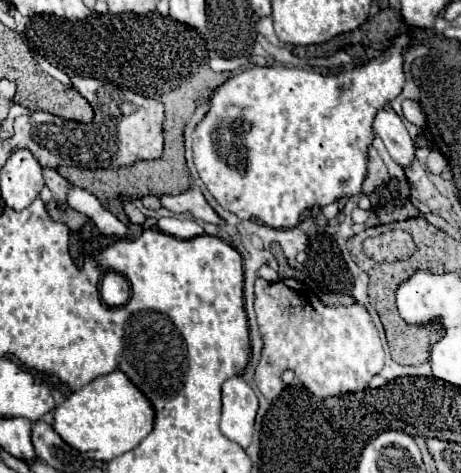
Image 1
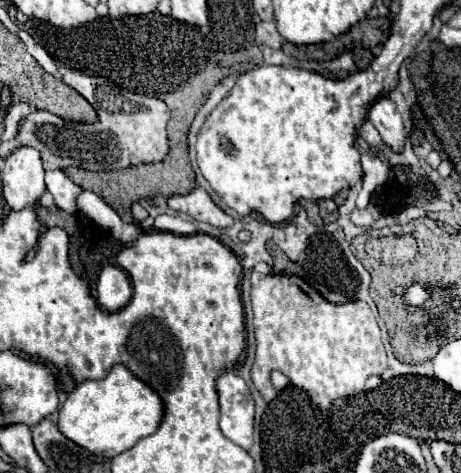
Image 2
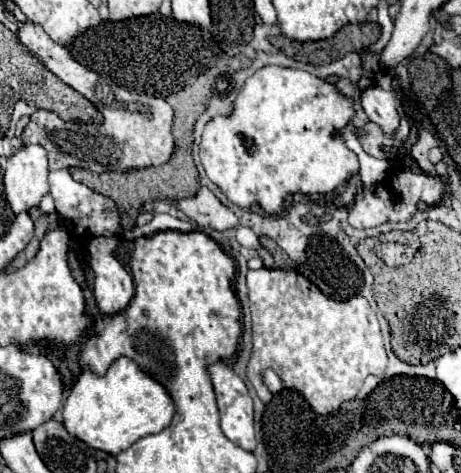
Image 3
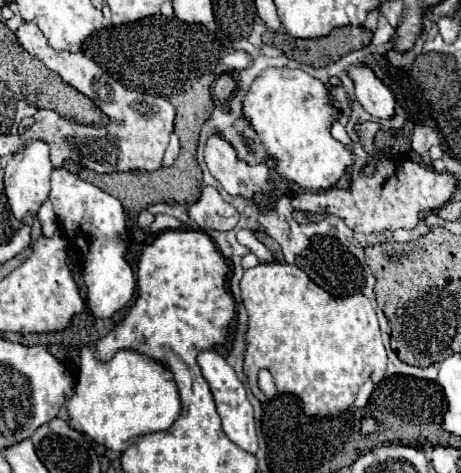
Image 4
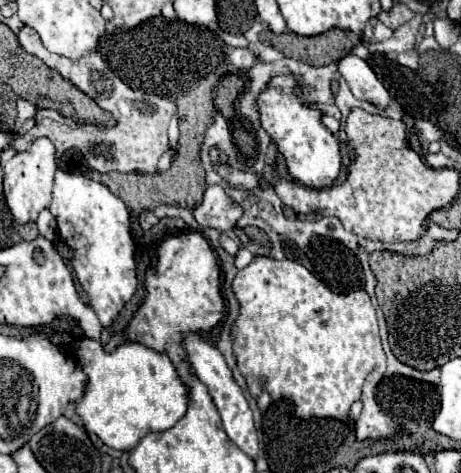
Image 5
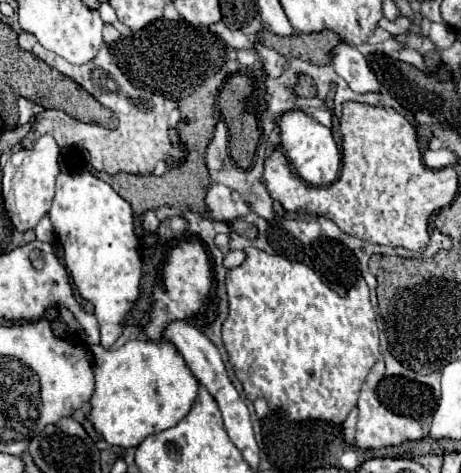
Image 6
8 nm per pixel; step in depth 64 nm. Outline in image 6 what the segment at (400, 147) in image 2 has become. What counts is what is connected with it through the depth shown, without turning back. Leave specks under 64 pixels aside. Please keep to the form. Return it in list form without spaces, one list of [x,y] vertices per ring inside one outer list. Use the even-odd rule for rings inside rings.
[[[340,44],[334,50],[334,70],[348,82],[348,86],[358,94],[380,92],[380,82],[368,68],[366,58],[350,44]]]

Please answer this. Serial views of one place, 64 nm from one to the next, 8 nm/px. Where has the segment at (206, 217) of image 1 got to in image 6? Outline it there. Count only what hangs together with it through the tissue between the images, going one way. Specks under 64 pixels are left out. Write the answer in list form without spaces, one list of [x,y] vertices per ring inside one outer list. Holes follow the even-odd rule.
[[[212,184],[208,188],[206,206],[208,206],[208,212],[202,214],[202,218],[212,220],[212,222],[222,222],[228,226],[232,220],[246,216],[250,210],[238,192],[226,188],[222,184]]]

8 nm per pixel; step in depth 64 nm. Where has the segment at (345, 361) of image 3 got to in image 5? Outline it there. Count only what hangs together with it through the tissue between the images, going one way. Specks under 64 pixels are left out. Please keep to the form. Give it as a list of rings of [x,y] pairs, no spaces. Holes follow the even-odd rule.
[[[256,256],[252,260],[250,266],[242,268],[238,272],[238,276],[234,278],[234,294],[240,302],[240,316],[236,320],[236,328],[234,328],[234,354],[236,354],[236,360],[238,360],[238,368],[240,372],[244,374],[246,378],[246,384],[248,384],[248,390],[254,398],[260,396],[260,388],[266,386],[272,400],[278,400],[278,398],[290,398],[294,404],[296,404],[296,416],[300,418],[346,418],[348,412],[350,412],[350,406],[360,398],[362,394],[362,402],[364,402],[364,408],[362,408],[362,414],[356,422],[356,436],[358,440],[366,440],[366,438],[388,438],[388,436],[394,436],[398,432],[398,426],[390,420],[388,414],[384,414],[374,398],[374,390],[376,390],[378,384],[384,379],[386,373],[386,354],[382,350],[382,344],[380,344],[380,334],[378,334],[378,322],[376,322],[376,310],[370,302],[370,296],[366,292],[350,292],[348,296],[340,296],[340,294],[334,294],[330,292],[324,284],[320,284],[320,280],[316,280],[302,264],[294,262],[294,260],[276,260],[276,258],[270,258],[270,256]],[[382,362],[385,362],[383,365]],[[382,364],[382,365],[378,365]],[[367,376],[367,377],[366,377]],[[260,378],[266,378],[266,384],[262,384]],[[366,380],[366,384],[364,384]],[[362,384],[364,384],[364,390],[362,390]]]

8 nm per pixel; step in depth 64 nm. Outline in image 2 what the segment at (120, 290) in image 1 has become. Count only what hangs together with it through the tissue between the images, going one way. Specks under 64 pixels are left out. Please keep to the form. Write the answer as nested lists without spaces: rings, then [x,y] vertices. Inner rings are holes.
[[[108,264],[100,270],[96,292],[98,292],[98,304],[104,310],[116,312],[116,310],[124,308],[132,296],[130,278],[124,270]]]

